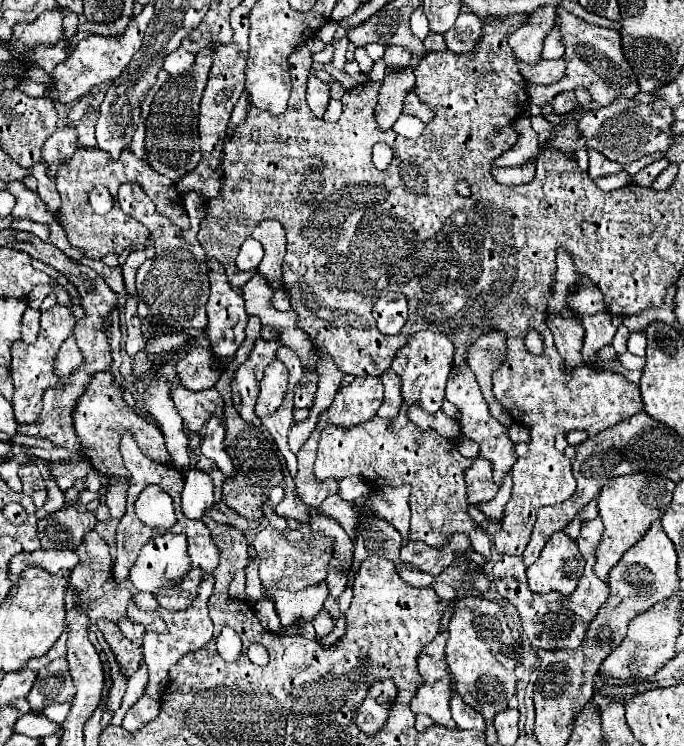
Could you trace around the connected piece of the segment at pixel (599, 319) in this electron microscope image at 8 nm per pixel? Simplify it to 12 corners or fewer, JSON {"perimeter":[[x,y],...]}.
{"perimeter":[[607,311],[582,317],[584,361],[596,363],[617,328]]}

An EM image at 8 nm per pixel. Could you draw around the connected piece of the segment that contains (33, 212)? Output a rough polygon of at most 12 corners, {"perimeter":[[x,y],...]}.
{"perimeter":[[22,181],[6,191],[16,197],[14,219],[52,223],[56,217]]}

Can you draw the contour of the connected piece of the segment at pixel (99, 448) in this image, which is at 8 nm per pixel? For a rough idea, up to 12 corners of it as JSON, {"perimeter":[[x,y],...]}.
{"perimeter":[[108,371],[74,407],[82,455],[102,475],[128,479],[118,447],[170,463],[160,429],[128,409]]}

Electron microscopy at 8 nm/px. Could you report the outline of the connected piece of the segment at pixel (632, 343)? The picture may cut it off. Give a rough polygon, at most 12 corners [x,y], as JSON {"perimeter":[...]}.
{"perimeter":[[632,333],[628,351],[634,355],[646,355],[644,333]]}

